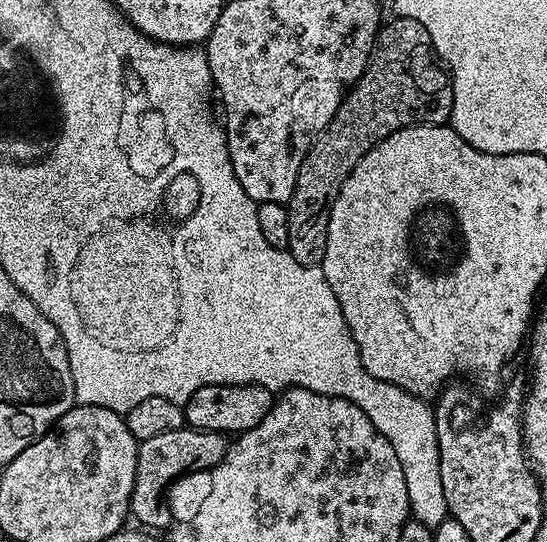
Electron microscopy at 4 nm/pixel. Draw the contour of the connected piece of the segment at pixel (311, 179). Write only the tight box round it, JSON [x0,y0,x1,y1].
[287,16,452,267]

